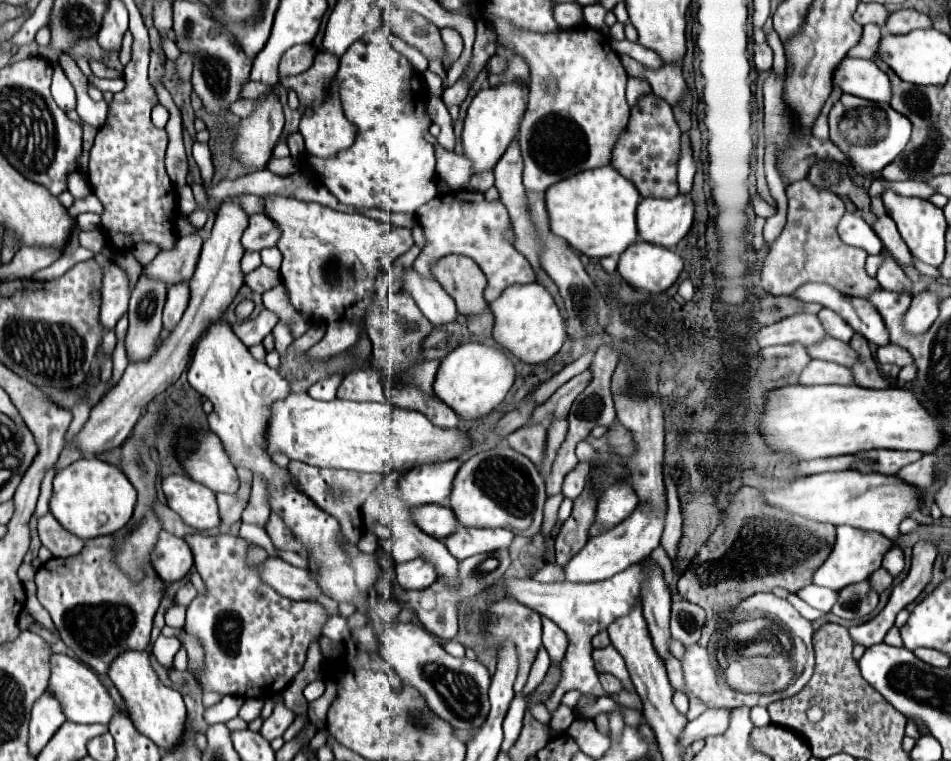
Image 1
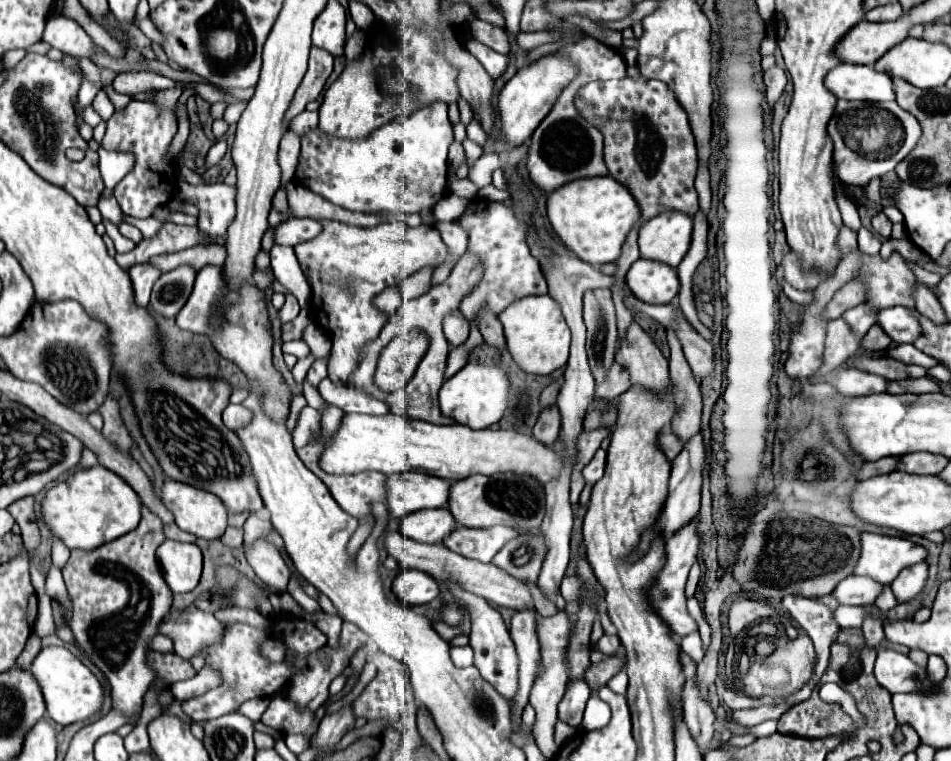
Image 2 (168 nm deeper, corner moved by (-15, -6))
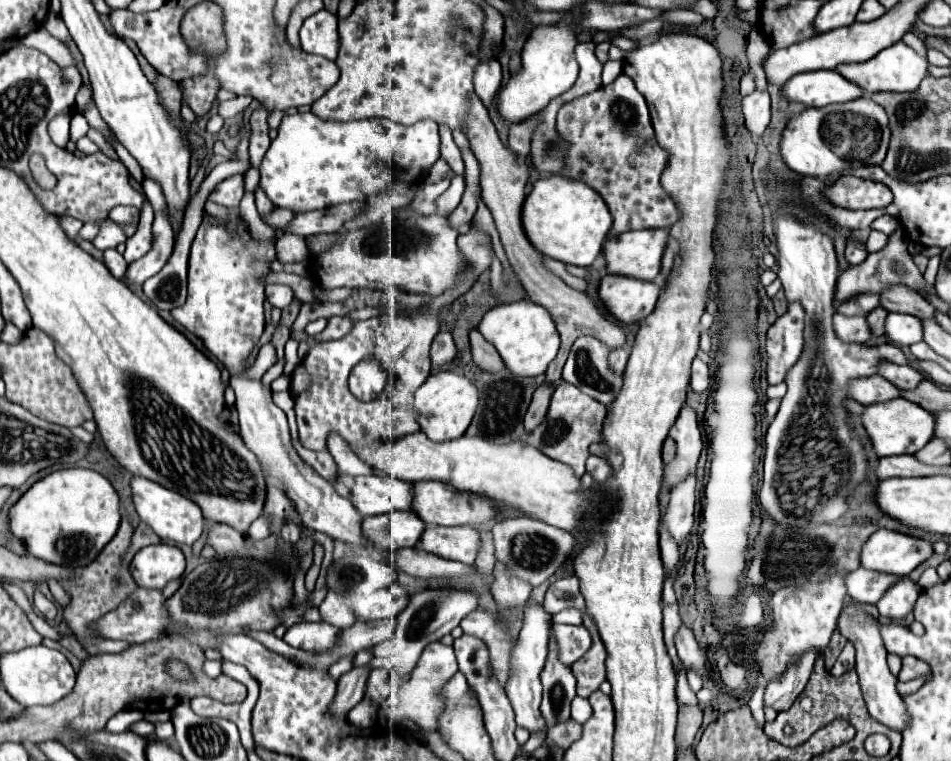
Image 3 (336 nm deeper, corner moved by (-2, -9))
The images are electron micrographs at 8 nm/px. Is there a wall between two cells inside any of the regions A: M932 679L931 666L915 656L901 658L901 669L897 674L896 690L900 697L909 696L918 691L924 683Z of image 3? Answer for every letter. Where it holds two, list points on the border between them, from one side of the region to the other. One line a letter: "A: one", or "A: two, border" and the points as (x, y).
A: two, border (897, 681), (907, 681), (917, 677), (925, 682)

